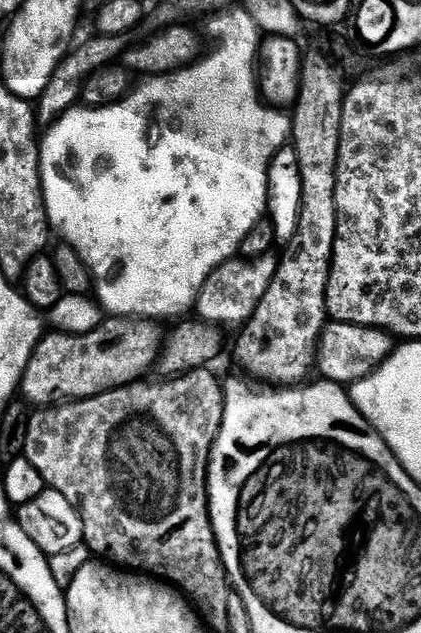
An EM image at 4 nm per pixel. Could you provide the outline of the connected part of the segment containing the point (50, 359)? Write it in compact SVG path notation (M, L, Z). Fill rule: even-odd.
M108 317L93 332L88 334L44 333L35 345L33 356L23 373L21 398L28 407L50 408L64 406L67 402L80 402L93 396L101 396L110 390L122 386L130 386L144 377L147 369L154 367L159 361L159 351L163 349L164 335L154 321L136 320L134 318Z

